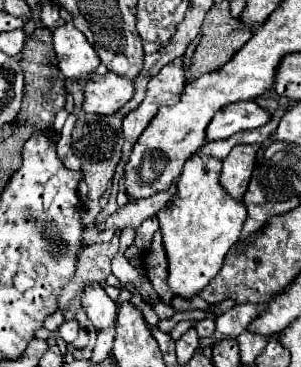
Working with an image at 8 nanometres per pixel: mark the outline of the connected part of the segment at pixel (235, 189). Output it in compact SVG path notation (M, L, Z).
M235 145L227 159L223 161L221 185L225 187L225 191L231 193L231 197L243 199L243 193L253 173L257 151L259 145Z

